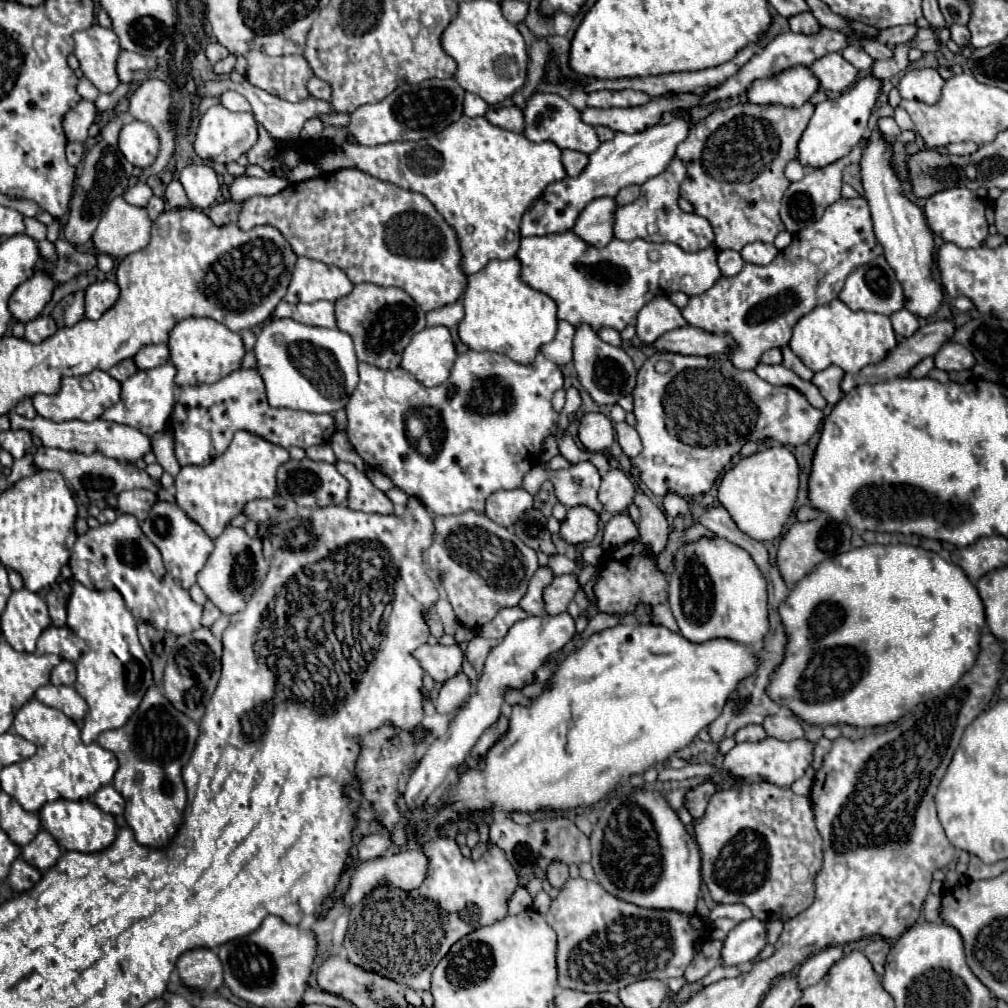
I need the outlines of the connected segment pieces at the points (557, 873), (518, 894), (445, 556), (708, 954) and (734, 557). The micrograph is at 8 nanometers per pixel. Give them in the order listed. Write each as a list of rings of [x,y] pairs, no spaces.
[[[553,862],[553,866],[549,866],[549,870],[547,870],[547,878],[549,878],[551,886],[561,888],[569,878],[569,868],[563,862]]]
[[[521,884],[521,886],[515,890],[513,898],[509,900],[509,914],[525,912],[525,910],[531,908],[531,904],[533,904],[533,896],[531,896],[531,894],[527,892],[527,888]]]
[[[471,510],[457,514],[457,516],[437,516],[435,518],[435,542],[427,550],[427,562],[437,572],[439,580],[441,580],[441,588],[447,594],[457,620],[463,626],[469,626],[473,630],[491,622],[501,608],[517,606],[519,600],[527,592],[531,576],[539,568],[537,552],[533,548],[525,546],[513,532],[509,532],[503,526],[497,526],[485,514],[477,514]]]
[[[707,940],[701,948],[701,952],[695,956],[695,960],[687,966],[685,970],[685,980],[691,982],[699,982],[701,978],[705,978],[717,964],[721,958],[721,942],[719,940]]]
[[[699,538],[681,546],[667,574],[667,598],[679,632],[691,642],[731,638],[741,644],[759,644],[769,632],[767,582],[741,546],[721,538]]]

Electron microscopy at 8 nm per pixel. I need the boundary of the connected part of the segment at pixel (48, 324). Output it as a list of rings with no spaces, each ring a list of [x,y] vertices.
[[[39,316],[39,318],[35,318],[35,320],[31,320],[31,322],[25,324],[25,340],[33,342],[33,344],[43,342],[45,338],[53,336],[55,332],[57,332],[57,324],[53,322],[51,316],[49,318]]]

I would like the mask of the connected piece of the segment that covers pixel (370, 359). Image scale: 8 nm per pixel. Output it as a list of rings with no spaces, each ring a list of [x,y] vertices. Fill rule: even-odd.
[[[357,284],[353,292],[335,302],[337,328],[353,338],[359,362],[373,364],[377,368],[393,370],[401,364],[401,354],[411,338],[425,328],[425,312],[405,290],[383,288],[377,284]]]

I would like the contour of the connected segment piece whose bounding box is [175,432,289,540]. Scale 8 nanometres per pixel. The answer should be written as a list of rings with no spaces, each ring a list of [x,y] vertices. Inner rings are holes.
[[[237,432],[223,456],[209,466],[183,466],[175,478],[177,504],[203,526],[209,538],[217,538],[225,526],[243,512],[245,504],[257,498],[273,498],[277,490],[275,474],[281,464],[289,460],[289,452],[255,434]]]

